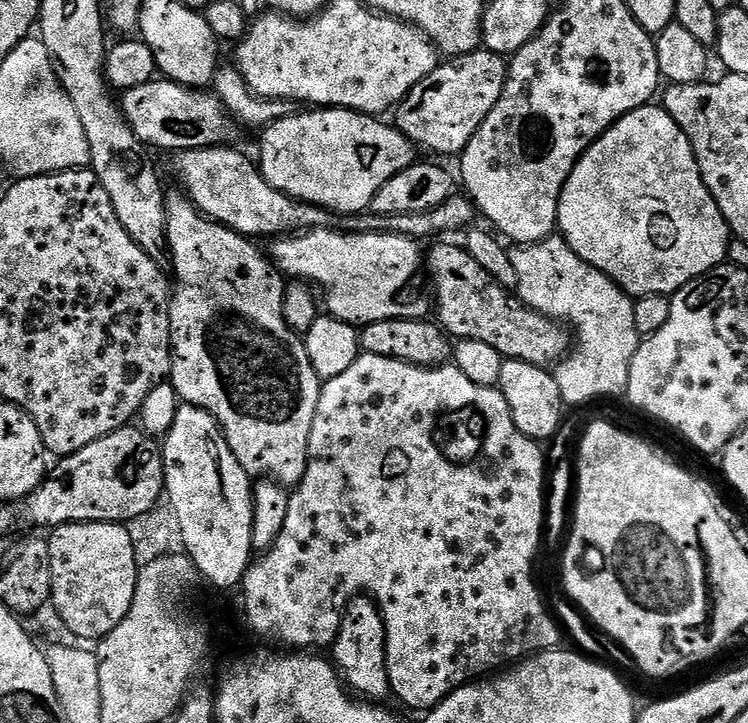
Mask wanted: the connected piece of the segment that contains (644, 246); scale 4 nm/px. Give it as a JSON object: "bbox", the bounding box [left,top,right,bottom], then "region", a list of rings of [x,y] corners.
{"bbox":[558,106,730,298],"region":[[[645,106],[626,114],[617,124],[612,125],[603,132],[597,140],[589,146],[581,160],[576,163],[566,186],[560,195],[560,205],[558,206],[558,232],[563,239],[590,266],[594,266],[602,274],[606,274],[611,280],[627,292],[633,298],[641,296],[667,296],[677,292],[682,286],[686,286],[699,276],[704,276],[711,268],[716,268],[725,263],[728,255],[728,245],[730,243],[730,229],[722,210],[714,202],[710,190],[704,181],[704,175],[698,170],[698,162],[694,158],[694,150],[686,138],[686,134],[670,118],[670,114],[663,106]]]}

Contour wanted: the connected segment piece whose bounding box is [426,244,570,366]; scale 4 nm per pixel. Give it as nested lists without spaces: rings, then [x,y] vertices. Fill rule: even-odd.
[[[436,244],[432,249],[427,249],[426,252],[426,272],[432,275],[432,284],[436,287],[434,291],[434,300],[438,305],[438,312],[440,308],[440,320],[438,319],[439,327],[443,328],[445,333],[449,337],[455,338],[456,340],[477,340],[478,342],[487,342],[490,346],[494,346],[494,350],[498,350],[498,354],[502,354],[509,360],[521,360],[522,362],[530,362],[531,364],[539,364],[541,366],[552,366],[557,362],[565,359],[570,352],[570,332],[567,327],[559,320],[553,320],[549,317],[544,316],[540,312],[536,312],[534,309],[529,308],[523,300],[520,299],[519,295],[513,294],[509,289],[503,288],[489,272],[482,270],[482,266],[478,266],[478,262],[474,262],[474,258],[470,258],[467,247],[461,246],[460,248],[456,244]]]

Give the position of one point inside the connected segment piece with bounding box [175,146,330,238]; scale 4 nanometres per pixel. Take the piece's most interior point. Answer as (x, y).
(224, 185)

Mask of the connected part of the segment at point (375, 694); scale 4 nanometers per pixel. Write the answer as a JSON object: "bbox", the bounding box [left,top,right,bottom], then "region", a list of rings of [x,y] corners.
{"bbox":[330,594,389,702],"region":[[[367,594],[355,596],[344,607],[344,617],[336,632],[336,640],[330,645],[331,652],[331,663],[340,673],[341,680],[357,697],[367,698],[372,702],[384,702],[384,699],[389,699],[386,626],[384,616],[373,597]]]}

